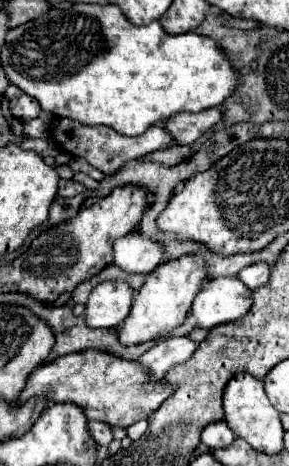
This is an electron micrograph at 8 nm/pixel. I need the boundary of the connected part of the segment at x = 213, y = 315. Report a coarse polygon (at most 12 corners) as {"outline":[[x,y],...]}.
{"outline":[[238,277],[212,279],[192,303],[196,329],[244,317],[252,293]]}

